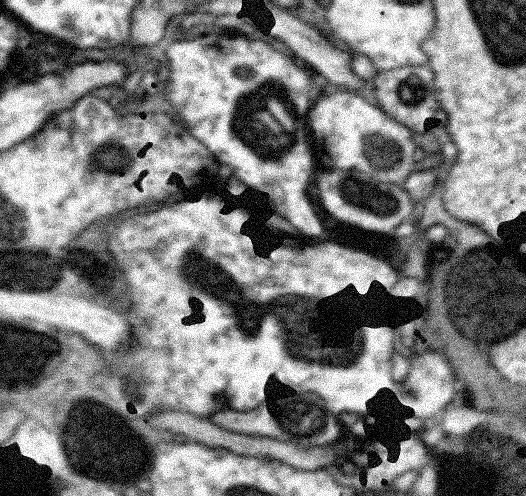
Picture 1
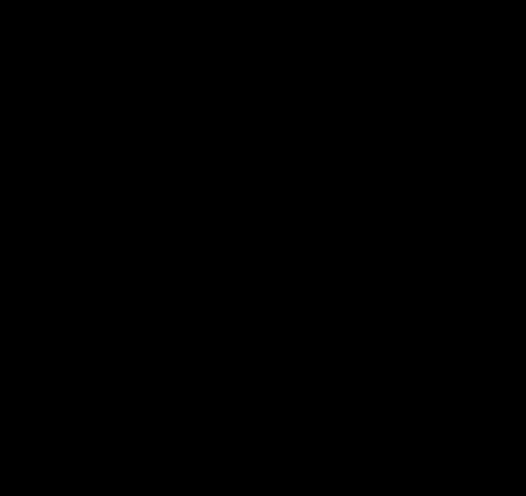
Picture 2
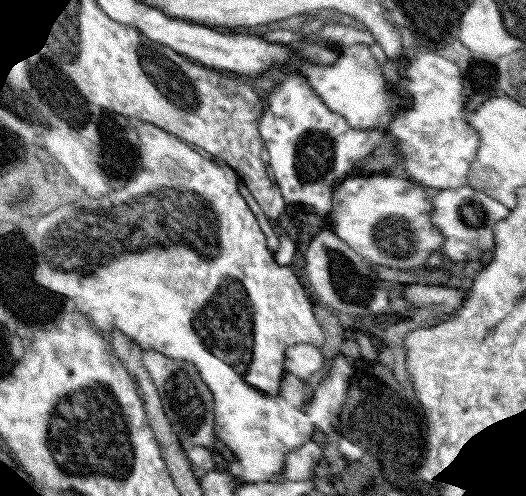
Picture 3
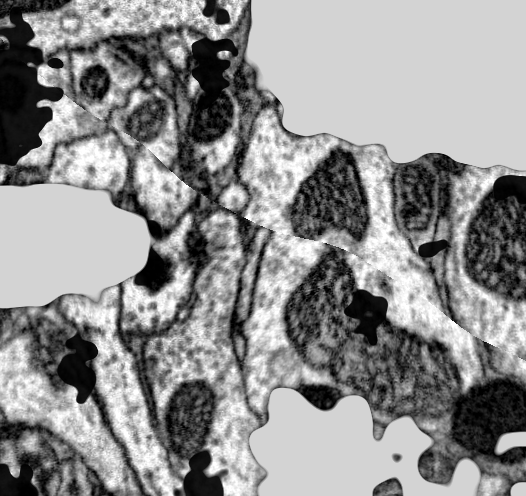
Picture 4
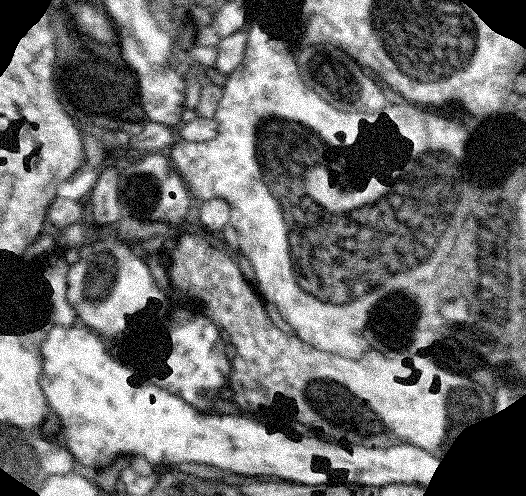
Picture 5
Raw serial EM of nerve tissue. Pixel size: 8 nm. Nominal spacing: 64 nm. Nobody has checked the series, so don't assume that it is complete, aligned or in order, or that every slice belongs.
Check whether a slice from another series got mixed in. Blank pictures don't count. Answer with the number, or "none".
none

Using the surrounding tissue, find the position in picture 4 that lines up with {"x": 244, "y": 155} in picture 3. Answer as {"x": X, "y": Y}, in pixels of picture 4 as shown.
{"x": 205, "y": 329}

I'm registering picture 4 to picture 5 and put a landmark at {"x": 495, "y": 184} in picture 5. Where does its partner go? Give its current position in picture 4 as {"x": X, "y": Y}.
{"x": 469, "y": 442}

